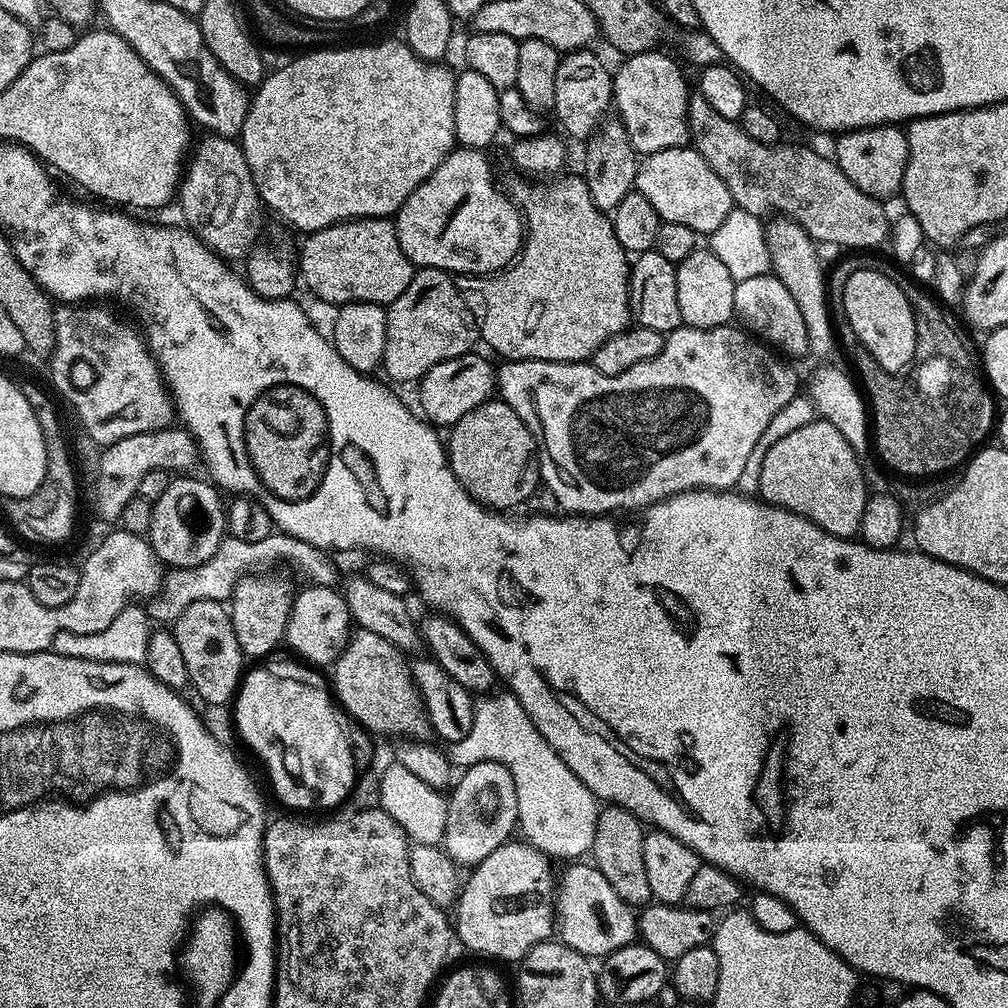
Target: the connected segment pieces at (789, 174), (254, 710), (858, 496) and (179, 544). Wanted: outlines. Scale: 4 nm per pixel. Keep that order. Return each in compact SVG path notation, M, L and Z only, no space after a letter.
M696 90L688 97L688 134L691 147L695 148L702 158L726 182L726 190L730 190L735 207L746 210L750 214L761 218L768 218L775 214L777 217L787 217L793 220L806 234L821 245L841 244L844 248L876 248L887 241L890 236L890 219L881 201L870 194L862 194L846 174L836 165L835 159L819 156L808 148L795 148L792 144L781 142L778 144L763 144L754 142L740 129L735 120L722 118Z
M251 668L243 673L234 697L236 728L245 746L264 763L273 794L288 807L285 809L301 808L304 814L308 814L311 808L336 808L343 800L345 803L351 797L358 773L350 758L346 737L342 735L342 726L336 716L337 709L329 689L307 684L296 676L279 676L264 668Z
M815 418L808 425L775 442L766 453L762 463L761 486L759 499L775 508L785 508L810 522L814 522L822 530L835 536L852 538L860 531L862 514L866 510L866 502L870 495L868 484L864 481L864 468L861 457L856 455L850 443L843 437L837 427L828 420Z
M176 478L166 486L166 494L152 506L147 541L161 565L169 569L202 566L213 557L226 537L226 504L221 493L207 479Z

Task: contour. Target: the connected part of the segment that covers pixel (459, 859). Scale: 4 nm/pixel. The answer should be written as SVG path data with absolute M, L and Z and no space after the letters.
M476 763L459 775L451 792L447 799L446 830L442 847L454 865L473 868L489 857L498 846L507 843L511 839L511 832L517 827L514 780L500 763Z

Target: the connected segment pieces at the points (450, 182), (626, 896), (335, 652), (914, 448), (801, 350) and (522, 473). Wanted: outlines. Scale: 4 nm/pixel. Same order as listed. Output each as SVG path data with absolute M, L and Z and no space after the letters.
M457 147L449 152L447 158L438 166L438 170L434 170L434 174L430 174L430 178L426 178L417 188L412 191L406 198L406 202L402 202L402 206L394 214L394 223L396 226L396 237L402 246L402 250L406 254L406 258L417 269L421 268L441 268L442 271L449 274L457 274L461 272L464 276L480 276L479 278L488 278L493 274L499 274L509 267L515 261L522 247L522 216L518 211L517 205L513 203L507 195L504 196L496 189L496 184L492 181L492 168L488 165L488 160L484 157L485 153L479 148Z
M605 805L601 809L590 853L592 864L614 888L614 892L632 908L643 907L651 901L652 891L642 857L642 842L645 835L643 823L625 808Z
M307 586L295 595L286 622L284 640L304 660L312 664L335 664L344 652L354 631L354 621L348 613L344 597L335 587Z
M907 283L903 285L903 290L912 307L916 323L916 358L910 368L912 376L882 370L882 366L878 366L878 362L874 362L872 355L860 345L858 338L852 340L852 336L848 336L849 328L835 329L836 339L842 352L844 348L849 362L856 367L856 372L860 375L858 380L870 405L870 424L874 429L874 452L876 450L884 459L886 467L901 472L904 475L901 477L928 478L933 474L956 470L952 468L959 469L987 441L984 439L990 436L994 428L994 412L992 416L994 396L982 375L982 364L978 359L977 349L975 352L960 337L965 325L959 319L956 321L948 313L951 311L941 304L931 291L923 292L918 285Z
M769 274L738 280L734 290L734 316L737 321L741 320L739 323L753 337L771 346L777 353L785 357L809 355L808 331L806 322L802 322L802 310L798 310L798 302L790 298L786 286L782 286L777 276Z
M490 398L482 406L462 417L457 424L451 425L449 432L452 433L449 434L448 440L446 436L448 465L452 467L452 473L468 495L473 496L479 504L489 510L508 510L504 508L527 505L530 496L538 492L542 481L536 440L530 434L526 422L522 422L522 418L518 418L518 414L510 410L507 402L499 398Z

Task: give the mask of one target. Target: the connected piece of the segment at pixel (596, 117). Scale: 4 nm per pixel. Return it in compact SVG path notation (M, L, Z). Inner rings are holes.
M581 50L578 52L570 52L560 57L560 65L558 66L558 74L554 74L554 106L552 112L556 120L573 136L581 142L587 141L592 133L600 127L605 119L606 113L609 111L610 105L613 103L612 98L612 78L613 73L608 72L608 68L592 53L592 50Z

